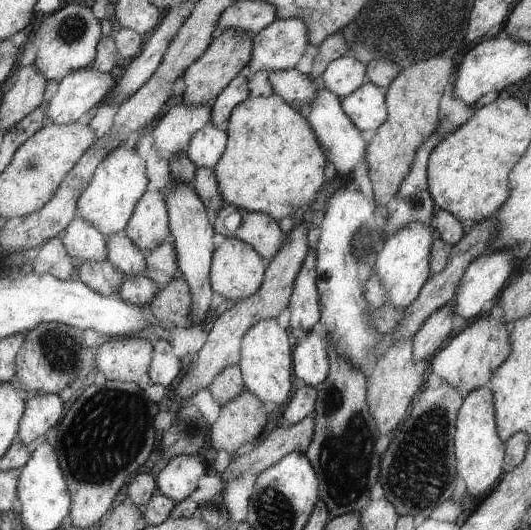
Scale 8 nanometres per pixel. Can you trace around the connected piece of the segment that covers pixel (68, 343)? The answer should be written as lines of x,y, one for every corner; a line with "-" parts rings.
49,322
30,330
16,357
16,377
29,396
57,394
73,383
81,371
83,330
68,324

